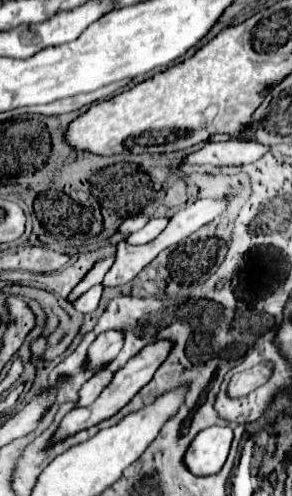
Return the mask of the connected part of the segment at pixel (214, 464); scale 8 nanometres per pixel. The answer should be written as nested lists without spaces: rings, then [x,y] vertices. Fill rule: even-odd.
[[[212,425],[196,435],[186,451],[186,465],[196,475],[214,475],[222,469],[234,431],[230,425]]]

